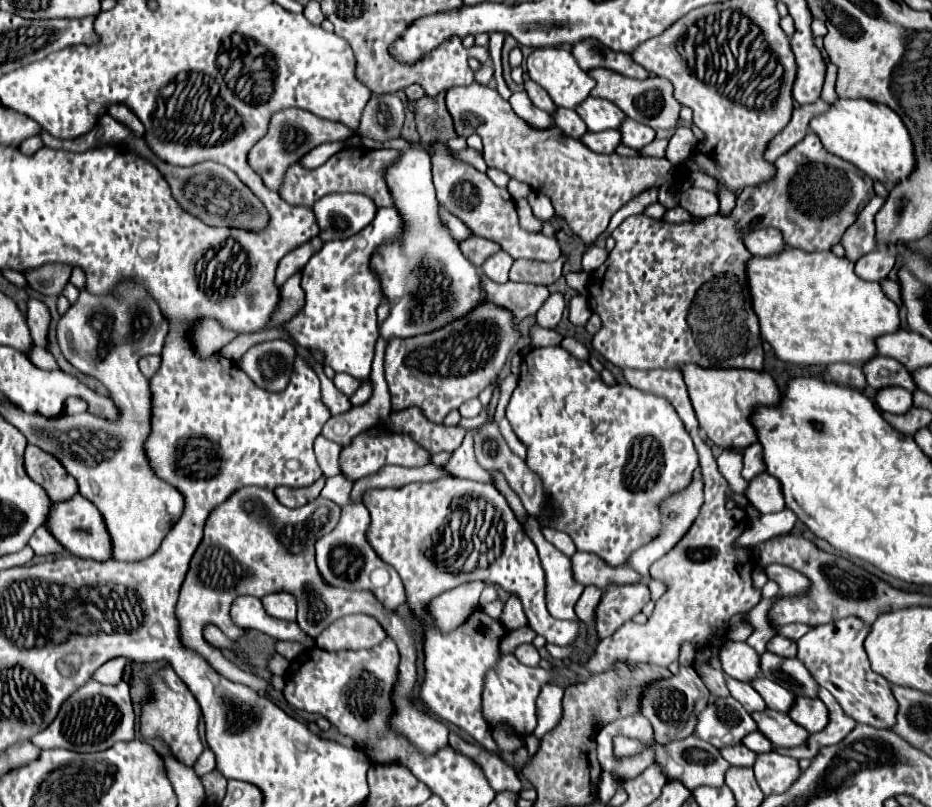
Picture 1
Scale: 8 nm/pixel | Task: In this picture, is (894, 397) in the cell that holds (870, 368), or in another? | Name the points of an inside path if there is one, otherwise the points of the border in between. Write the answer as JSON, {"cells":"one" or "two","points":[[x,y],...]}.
{"cells":"two","points":[[877,391],[882,389],[889,389],[890,387],[901,387],[902,389],[909,390],[910,393],[913,393]]}

